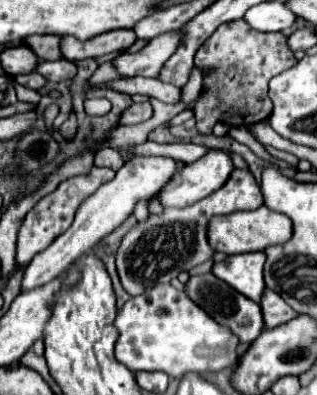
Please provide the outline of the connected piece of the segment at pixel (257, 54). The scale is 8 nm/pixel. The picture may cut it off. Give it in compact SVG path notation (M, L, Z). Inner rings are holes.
M234 20L234 22L222 24L200 46L200 50L194 56L194 64L206 74L206 82L202 82L202 92L200 92L200 98L194 106L196 128L202 134L212 134L212 128L218 122L222 122L226 126L252 126L252 124L266 120L272 112L272 104L268 98L268 82L276 74L292 68L296 64L296 58L288 46L288 38L284 34L280 34L280 32L276 32L276 34L258 32L258 30L250 28L250 24L246 20Z

